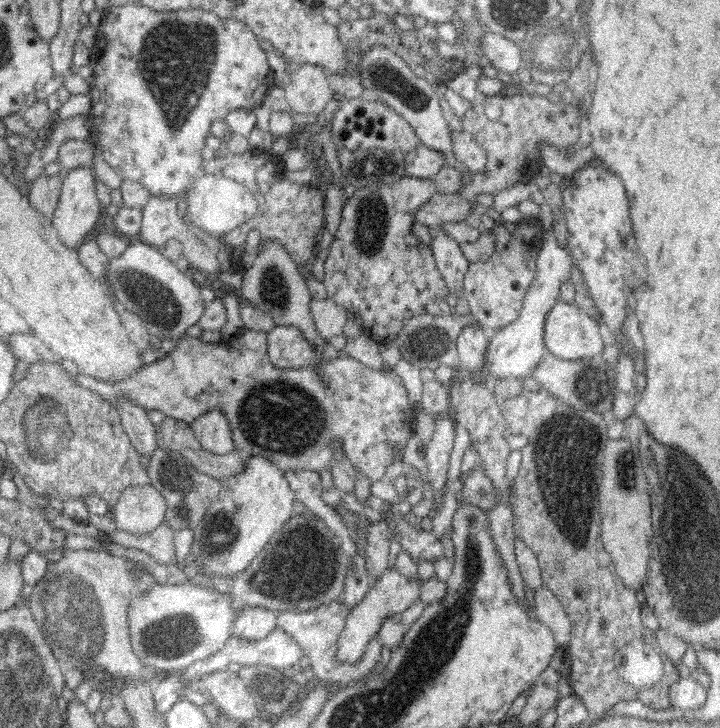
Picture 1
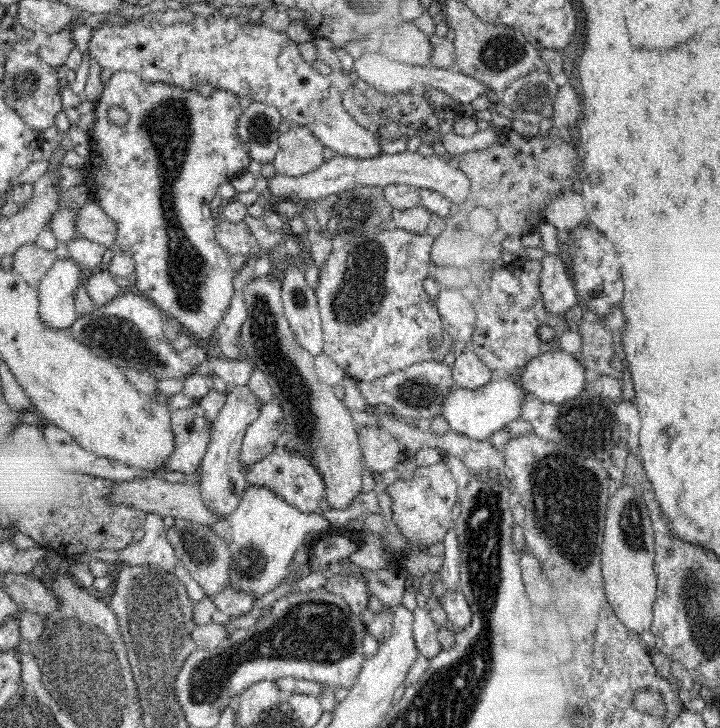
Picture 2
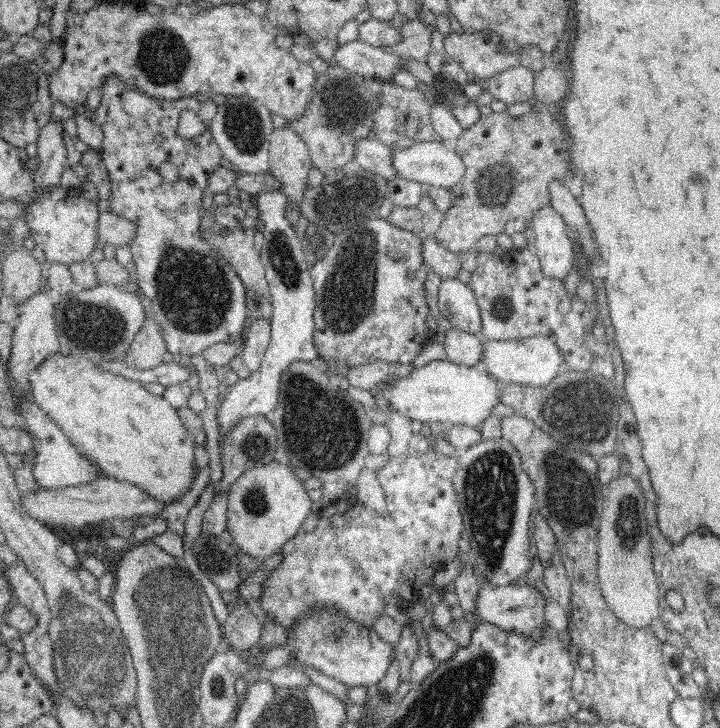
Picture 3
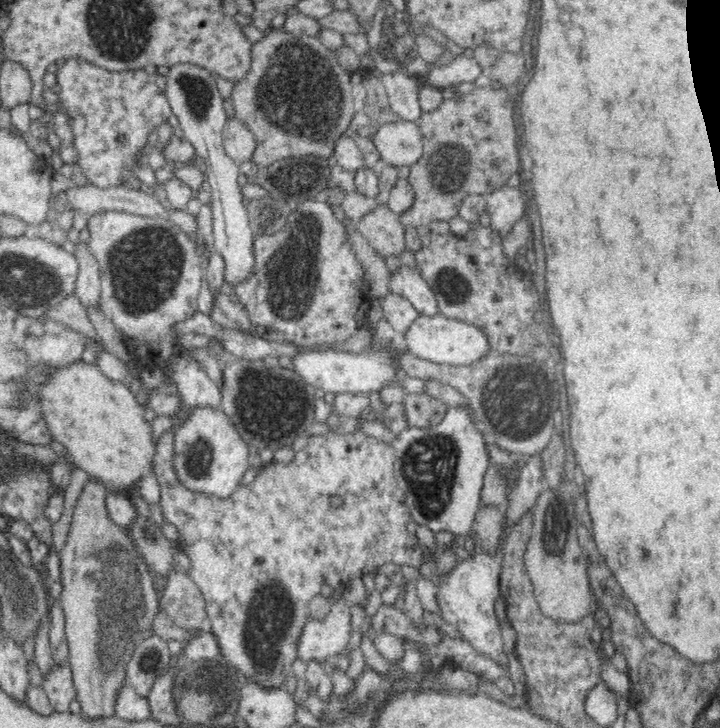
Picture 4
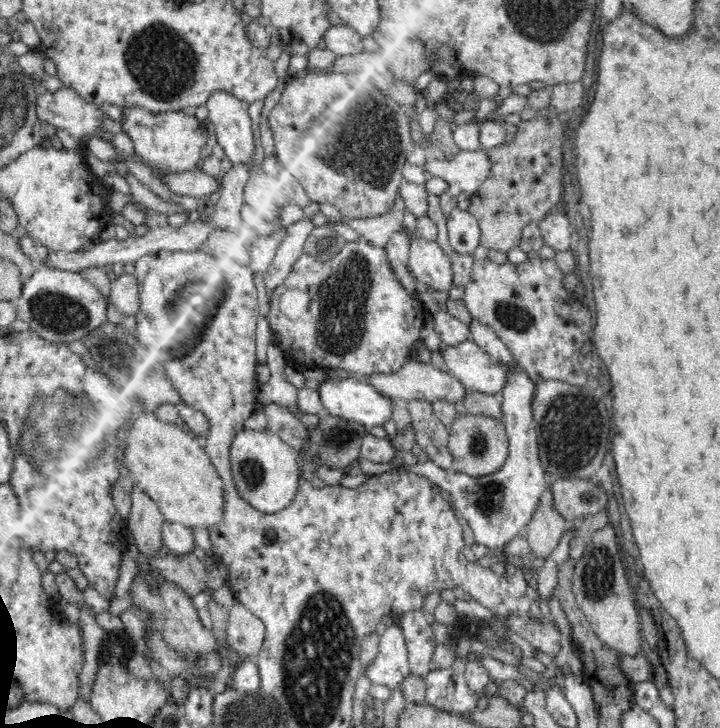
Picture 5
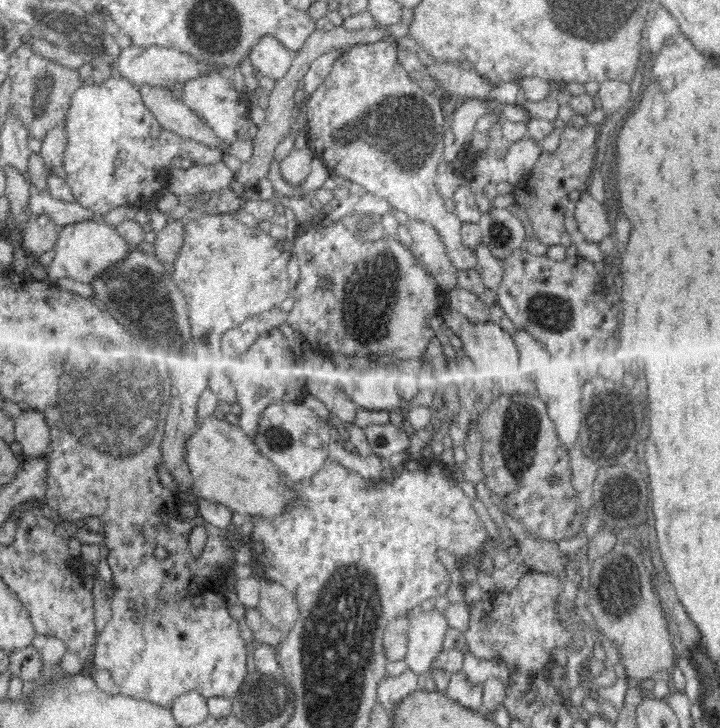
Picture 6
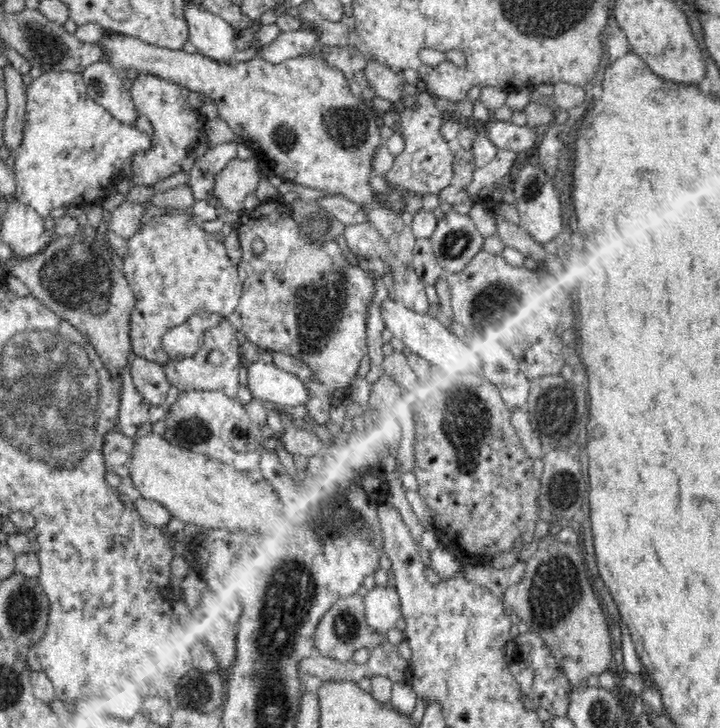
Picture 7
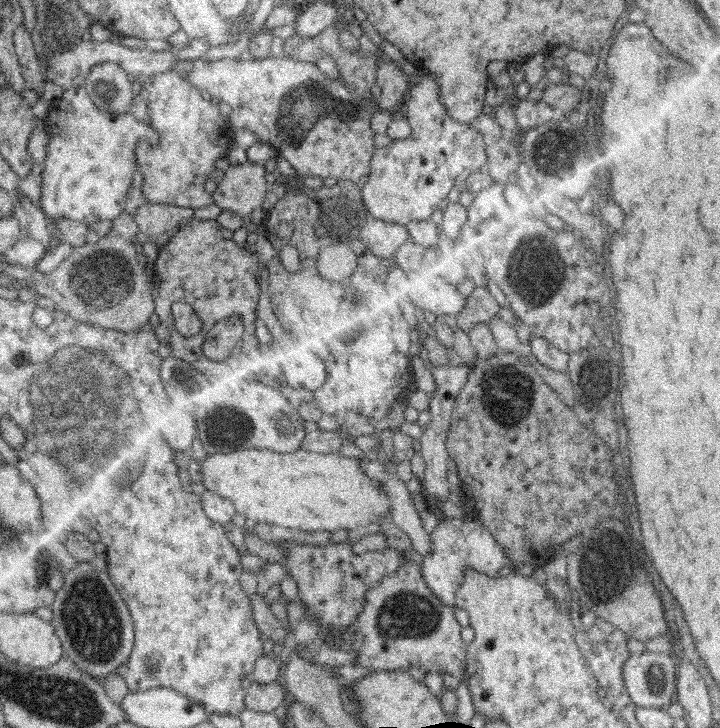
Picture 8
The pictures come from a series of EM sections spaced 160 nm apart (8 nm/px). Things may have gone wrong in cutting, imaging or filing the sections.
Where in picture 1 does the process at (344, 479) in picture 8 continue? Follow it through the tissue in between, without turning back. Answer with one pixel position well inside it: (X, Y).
(15, 246)

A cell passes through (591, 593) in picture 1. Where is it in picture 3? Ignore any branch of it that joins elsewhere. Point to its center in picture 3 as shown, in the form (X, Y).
(629, 683)

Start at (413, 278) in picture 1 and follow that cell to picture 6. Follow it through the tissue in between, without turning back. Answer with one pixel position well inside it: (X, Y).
(353, 297)

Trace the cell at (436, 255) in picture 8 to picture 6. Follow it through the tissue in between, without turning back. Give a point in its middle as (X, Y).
(465, 302)

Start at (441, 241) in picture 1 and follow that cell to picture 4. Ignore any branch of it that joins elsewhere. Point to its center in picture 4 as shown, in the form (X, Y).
(408, 283)

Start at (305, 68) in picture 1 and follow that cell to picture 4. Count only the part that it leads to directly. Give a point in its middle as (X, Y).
(238, 143)

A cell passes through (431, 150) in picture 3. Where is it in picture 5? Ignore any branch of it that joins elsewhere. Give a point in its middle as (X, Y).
(469, 170)

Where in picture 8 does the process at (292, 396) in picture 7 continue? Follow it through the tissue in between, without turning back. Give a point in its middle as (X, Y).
(302, 367)

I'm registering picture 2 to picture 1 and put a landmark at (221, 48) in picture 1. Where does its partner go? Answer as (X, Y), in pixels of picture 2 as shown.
(213, 106)

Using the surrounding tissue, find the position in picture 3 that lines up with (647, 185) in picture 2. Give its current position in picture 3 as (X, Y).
(640, 164)

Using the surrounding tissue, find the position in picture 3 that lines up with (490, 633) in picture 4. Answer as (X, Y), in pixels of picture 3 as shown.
(555, 650)

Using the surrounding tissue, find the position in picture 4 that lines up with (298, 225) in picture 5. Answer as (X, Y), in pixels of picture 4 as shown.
(243, 195)

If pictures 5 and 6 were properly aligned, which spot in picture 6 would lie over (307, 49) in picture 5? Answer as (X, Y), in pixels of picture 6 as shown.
(363, 21)

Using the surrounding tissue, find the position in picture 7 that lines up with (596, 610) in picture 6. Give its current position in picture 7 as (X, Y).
(542, 603)

